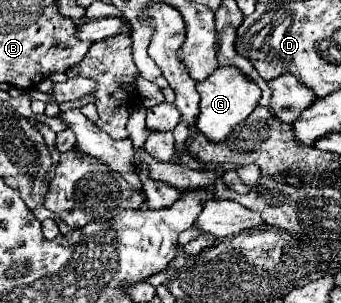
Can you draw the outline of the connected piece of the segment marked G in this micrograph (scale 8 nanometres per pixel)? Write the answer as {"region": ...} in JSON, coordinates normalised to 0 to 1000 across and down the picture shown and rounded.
{"region":[[[639,221],[610,261],[575,274],[575,294],[587,307],[587,380],[575,393],[575,426],[622,472],[651,472],[680,439],[680,426],[710,406],[757,347],[762,294],[739,267],[721,267],[710,241],[674,221]]]}

